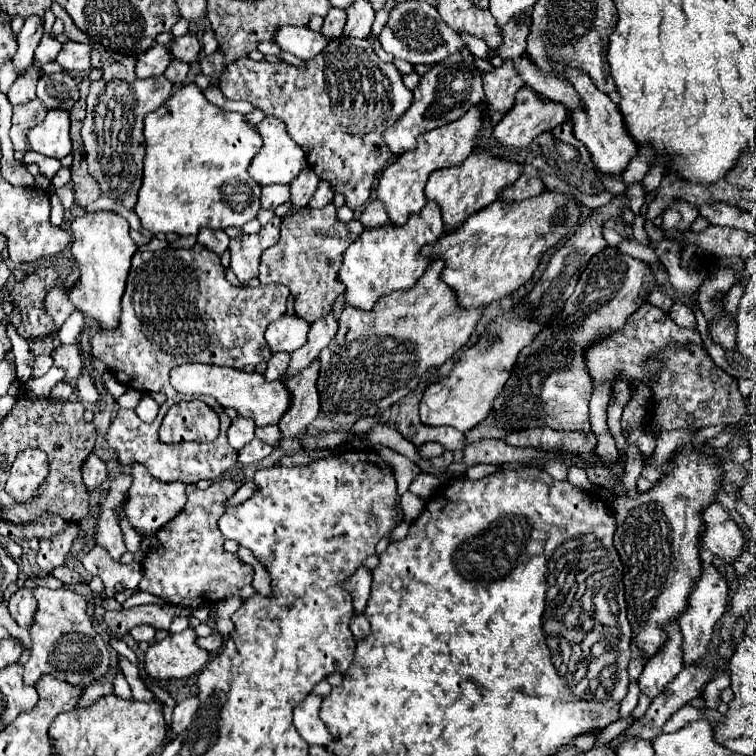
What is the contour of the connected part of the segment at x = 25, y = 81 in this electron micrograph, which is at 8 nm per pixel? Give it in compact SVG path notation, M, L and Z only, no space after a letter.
M32 64L26 70L26 74L16 78L16 82L8 90L8 100L12 102L12 106L26 104L26 102L36 98L36 82L38 82L38 78L40 78L40 68L36 64Z

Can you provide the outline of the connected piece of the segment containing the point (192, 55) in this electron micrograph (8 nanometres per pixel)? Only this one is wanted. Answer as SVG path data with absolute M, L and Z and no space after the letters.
M186 32L184 36L178 36L178 38L172 38L168 42L168 50L174 58L178 60L184 60L184 62L194 62L198 52L200 52L200 42L196 38L196 34L192 32Z

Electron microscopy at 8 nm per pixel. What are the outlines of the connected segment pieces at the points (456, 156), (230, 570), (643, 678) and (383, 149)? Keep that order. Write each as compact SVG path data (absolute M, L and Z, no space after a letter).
M480 102L480 104L472 106L462 118L422 134L422 138L418 138L418 148L404 152L402 156L396 158L394 164L390 164L384 170L380 184L378 184L378 198L384 202L390 222L404 224L412 212L418 214L426 204L424 186L428 182L428 176L438 168L448 168L448 166L460 164L472 152L474 138L476 138L476 132L482 128L486 108L488 108L488 104Z
M226 482L226 490L210 492L198 490L196 484L186 486L188 502L178 516L174 516L166 526L158 530L158 548L150 550L142 560L144 578L140 582L140 592L158 596L170 604L180 604L186 608L210 606L216 600L242 596L254 596L252 576L254 568L244 564L236 554L224 550L224 536L216 528L218 518L226 510L228 498L242 486L242 482Z
M668 622L662 626L662 630L666 632L668 638L658 648L658 652L646 662L638 678L640 692L646 694L648 698L656 698L656 694L660 694L664 686L670 684L676 678L676 674L684 668L682 632L680 632L678 622Z
M360 38L330 40L328 46L316 58L306 60L304 66L276 62L268 64L266 70L266 62L240 58L222 72L218 78L218 88L228 100L246 100L264 114L282 118L286 122L288 134L296 144L302 146L310 168L320 180L330 182L334 192L344 194L346 206L350 210L362 208L370 198L374 180L392 158L382 134L410 108L412 102L412 92L402 84L402 74L396 70L396 66L390 62L378 62L372 46Z

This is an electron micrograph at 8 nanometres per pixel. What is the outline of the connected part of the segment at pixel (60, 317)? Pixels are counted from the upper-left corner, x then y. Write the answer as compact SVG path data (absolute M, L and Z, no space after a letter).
M60 284L58 288L50 290L44 300L46 311L54 318L56 326L62 326L66 322L66 318L76 310L76 306L68 298L68 292L72 290L72 286L74 284L68 284L68 286Z

